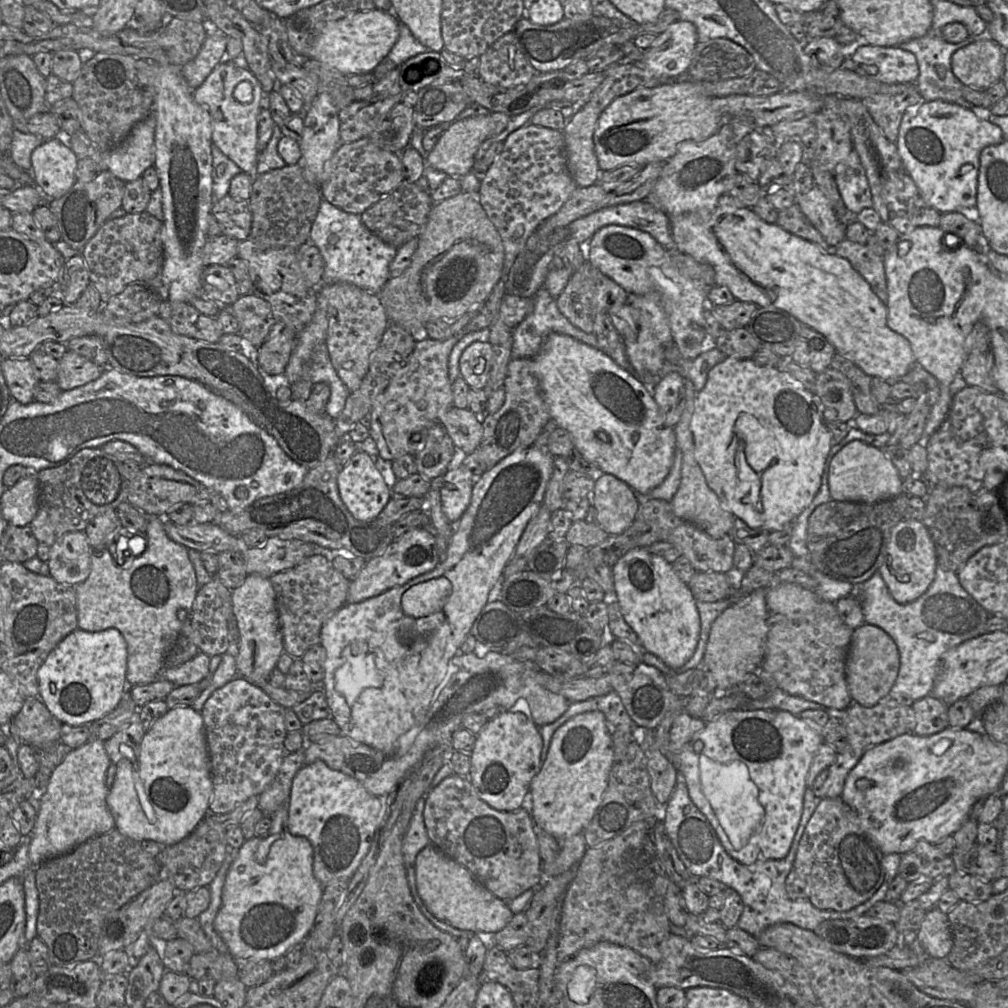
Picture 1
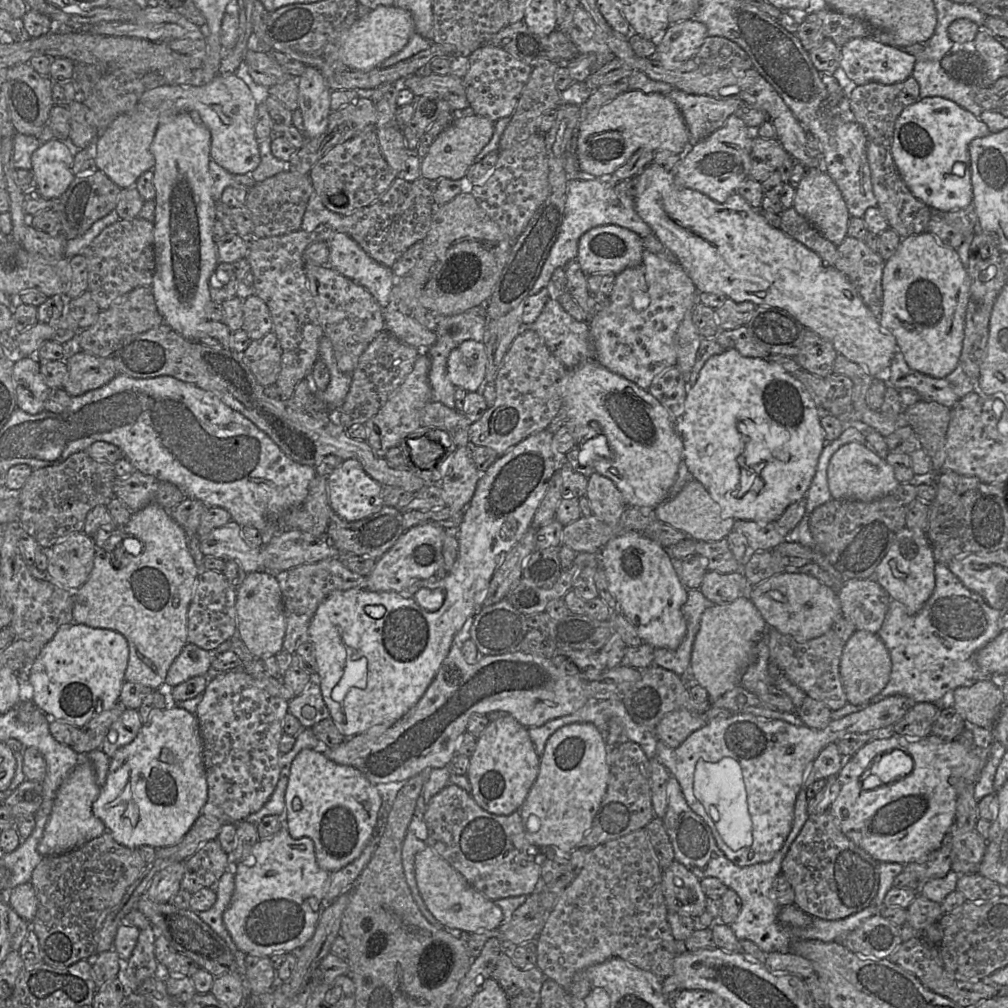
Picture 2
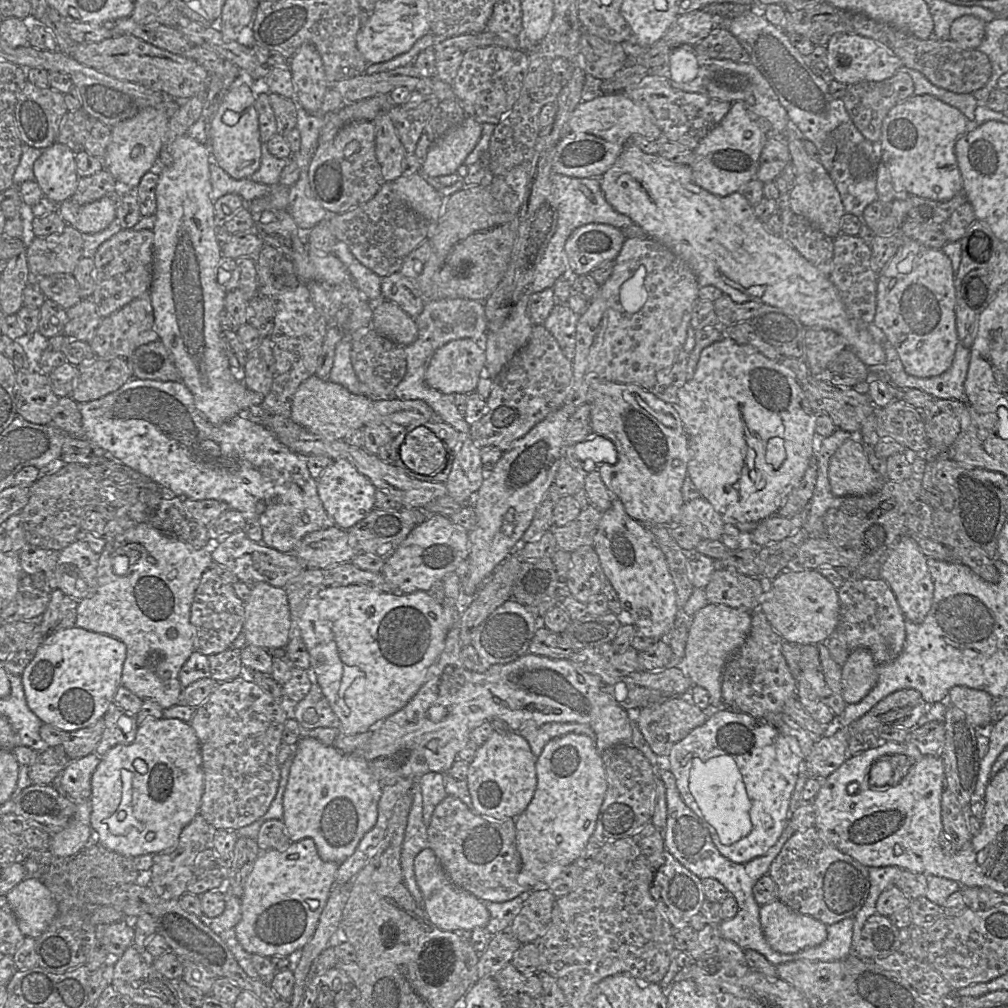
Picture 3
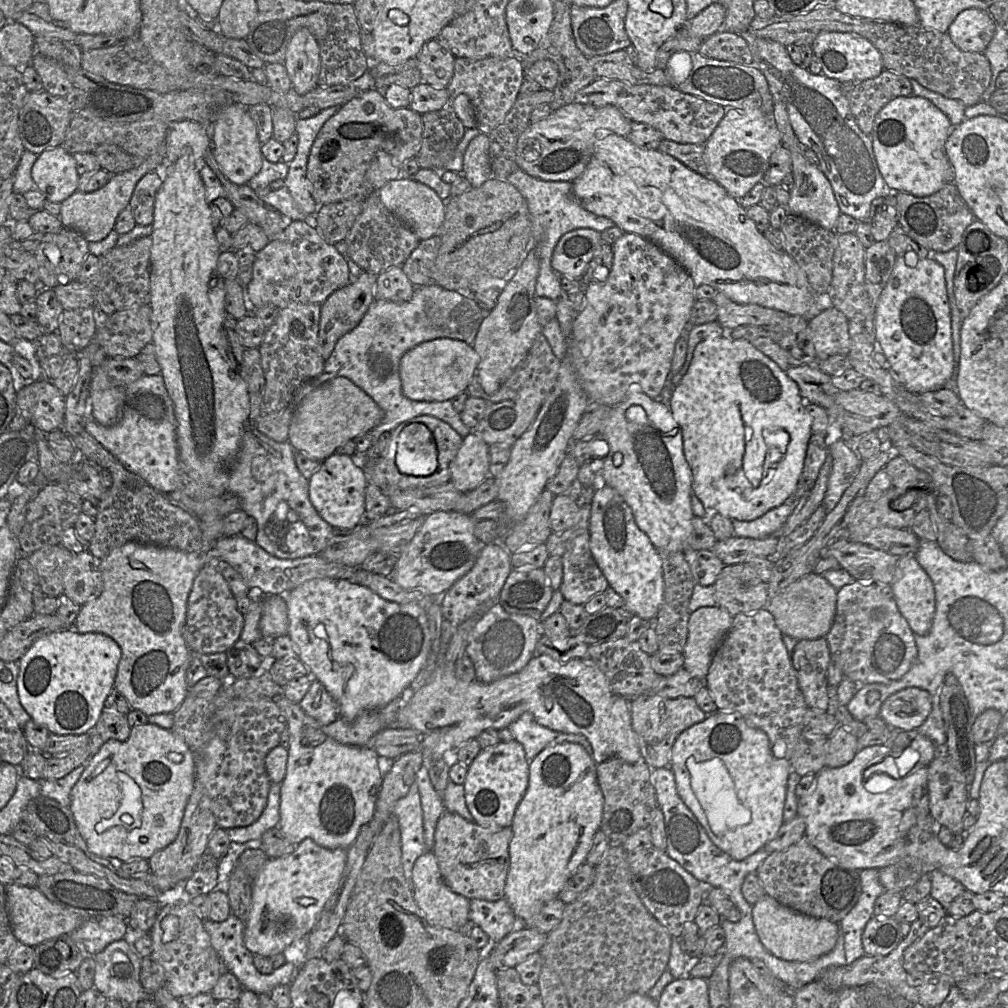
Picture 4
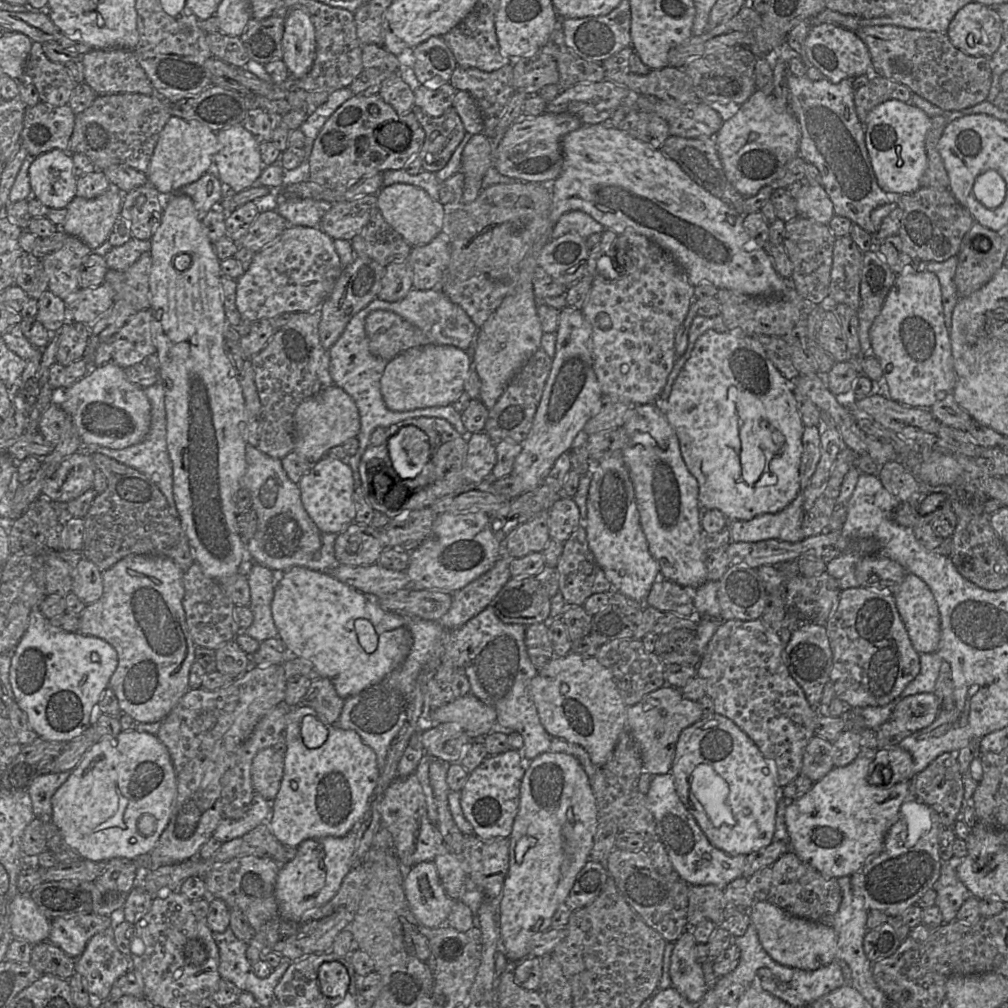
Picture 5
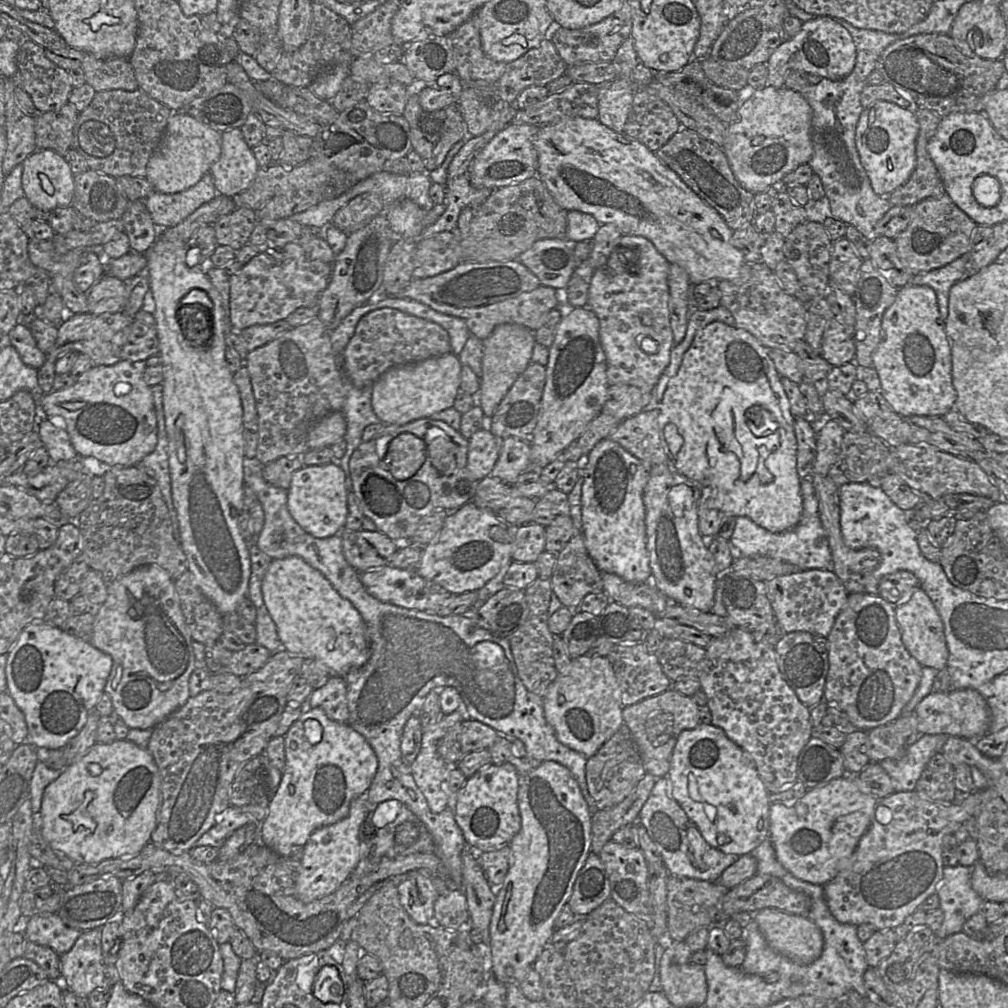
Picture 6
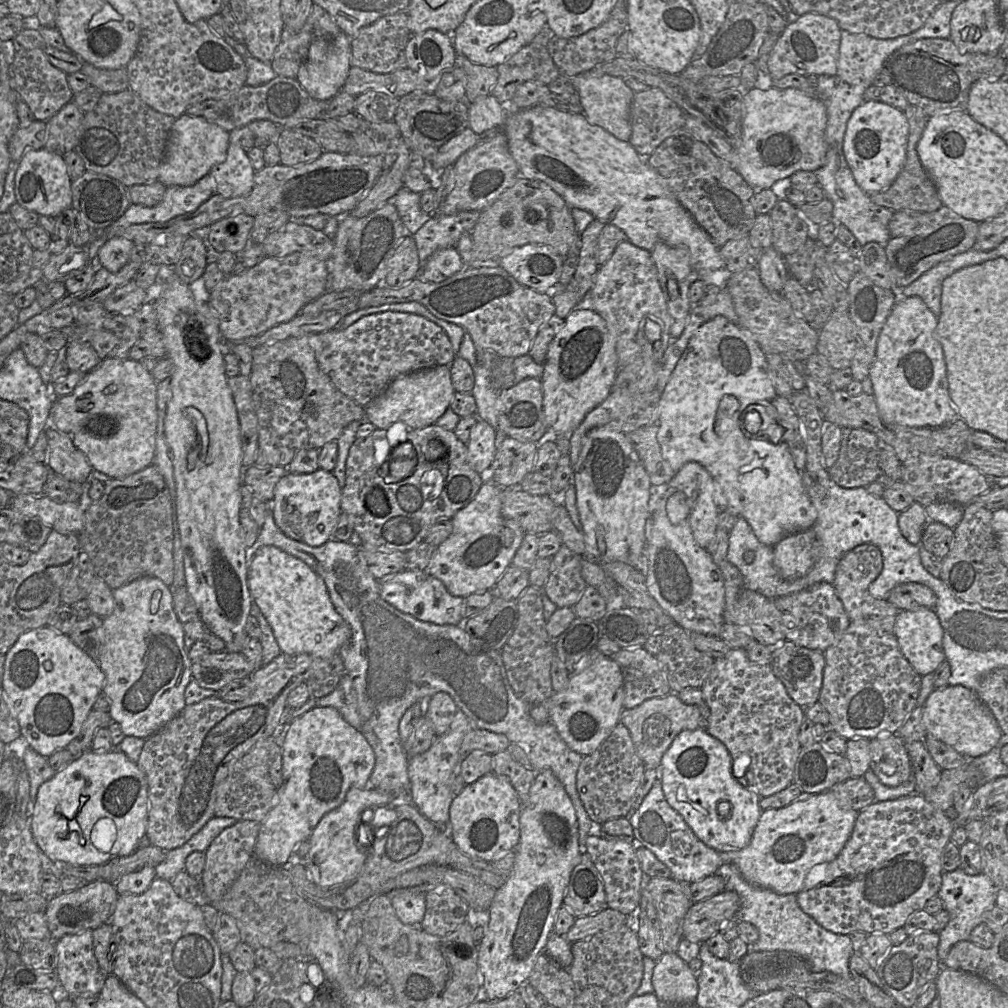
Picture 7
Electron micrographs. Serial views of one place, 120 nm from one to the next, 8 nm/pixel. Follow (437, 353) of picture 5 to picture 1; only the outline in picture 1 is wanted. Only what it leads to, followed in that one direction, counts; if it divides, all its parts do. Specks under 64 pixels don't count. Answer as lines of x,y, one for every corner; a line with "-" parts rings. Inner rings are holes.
473,342
462,353
459,370
471,389
483,390
493,366
494,352
489,342

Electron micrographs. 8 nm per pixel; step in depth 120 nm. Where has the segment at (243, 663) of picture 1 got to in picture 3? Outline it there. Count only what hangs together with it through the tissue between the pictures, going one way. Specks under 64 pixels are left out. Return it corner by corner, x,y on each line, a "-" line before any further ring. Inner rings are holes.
258,582
251,587
249,599
244,602
245,618
243,633
247,644
271,651
285,648
289,642
289,631
292,625
288,597
283,588

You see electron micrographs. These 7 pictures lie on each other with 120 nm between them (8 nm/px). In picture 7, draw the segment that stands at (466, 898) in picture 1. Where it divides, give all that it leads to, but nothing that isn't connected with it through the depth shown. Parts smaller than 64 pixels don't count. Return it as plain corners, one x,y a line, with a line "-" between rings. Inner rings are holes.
394,890
388,893
397,917
403,924
419,926
426,910
425,893
412,890

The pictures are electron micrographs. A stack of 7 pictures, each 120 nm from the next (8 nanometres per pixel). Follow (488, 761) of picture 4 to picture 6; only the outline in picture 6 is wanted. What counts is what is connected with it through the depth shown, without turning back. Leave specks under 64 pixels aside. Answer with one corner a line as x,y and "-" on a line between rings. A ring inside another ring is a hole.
490,763
467,778
455,796
455,821
469,848
479,853
491,852
509,845
521,828
518,808
520,777
510,763

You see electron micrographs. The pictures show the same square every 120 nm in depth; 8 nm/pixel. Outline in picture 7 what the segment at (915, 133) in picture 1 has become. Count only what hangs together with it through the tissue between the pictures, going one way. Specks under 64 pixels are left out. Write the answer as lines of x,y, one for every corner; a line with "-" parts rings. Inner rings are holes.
865,101
849,118
843,140
843,153
858,186
868,195
888,188
906,161
909,123
904,111
892,105

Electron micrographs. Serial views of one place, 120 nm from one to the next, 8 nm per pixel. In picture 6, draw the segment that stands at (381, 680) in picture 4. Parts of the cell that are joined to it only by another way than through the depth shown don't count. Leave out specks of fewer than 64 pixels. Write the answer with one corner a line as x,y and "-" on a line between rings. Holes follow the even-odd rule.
297,556
273,559
261,585
264,603
275,623
282,648
293,655
322,663
331,675
344,677
355,668
364,666
370,657
367,628
353,604
343,598
317,569

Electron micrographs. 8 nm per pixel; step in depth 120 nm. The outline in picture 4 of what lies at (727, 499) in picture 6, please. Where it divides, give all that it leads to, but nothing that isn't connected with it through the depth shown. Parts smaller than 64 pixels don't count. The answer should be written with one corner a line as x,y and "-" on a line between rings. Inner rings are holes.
725,332
723,335
708,337
698,343
687,372
677,386
673,388
667,404
683,434
684,455
693,474
692,492
709,512
721,514
731,520
752,521
792,499
803,470
807,447
813,434
812,419
806,410
806,402
800,394
797,383
749,341
733,339

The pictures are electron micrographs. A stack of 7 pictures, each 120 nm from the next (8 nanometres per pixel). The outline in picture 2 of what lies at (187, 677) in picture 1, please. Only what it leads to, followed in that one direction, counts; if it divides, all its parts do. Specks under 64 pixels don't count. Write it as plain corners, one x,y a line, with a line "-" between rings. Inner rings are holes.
187,642
171,664
164,685
173,688
190,678
206,675
211,661
211,652

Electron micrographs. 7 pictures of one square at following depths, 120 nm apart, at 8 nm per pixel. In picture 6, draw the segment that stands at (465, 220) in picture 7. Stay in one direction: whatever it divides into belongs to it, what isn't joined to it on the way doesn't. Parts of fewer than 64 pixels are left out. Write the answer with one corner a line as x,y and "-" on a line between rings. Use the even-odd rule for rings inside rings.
468,171
446,184
444,202
446,210
433,224
423,230
419,239
426,239
443,231
455,232
462,209
466,207
477,209
494,191
474,187
470,182

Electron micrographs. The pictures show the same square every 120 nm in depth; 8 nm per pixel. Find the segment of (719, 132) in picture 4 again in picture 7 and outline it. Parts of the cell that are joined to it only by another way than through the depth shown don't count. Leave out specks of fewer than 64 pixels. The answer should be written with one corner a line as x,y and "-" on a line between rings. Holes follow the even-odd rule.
753,87
743,96
743,122
741,142
735,148
735,169
756,191
772,188
778,199
780,188
789,186
789,177
798,170
817,171
825,162
827,143
825,132
827,110
817,97
812,97
796,88
778,89
771,87
761,90

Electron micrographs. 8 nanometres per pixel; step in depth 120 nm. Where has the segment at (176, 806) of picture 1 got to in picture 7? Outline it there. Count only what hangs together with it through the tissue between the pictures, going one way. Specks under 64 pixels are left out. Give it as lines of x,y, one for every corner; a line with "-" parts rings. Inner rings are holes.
112,748
110,751
104,753
87,750
75,757
67,766
57,771
52,778
40,785
30,820
30,828
36,844
51,861
79,865
102,865
113,859
129,856
140,846
140,841
143,837
147,837
148,812
148,784
144,773
138,767
137,763
132,762
123,752
116,748

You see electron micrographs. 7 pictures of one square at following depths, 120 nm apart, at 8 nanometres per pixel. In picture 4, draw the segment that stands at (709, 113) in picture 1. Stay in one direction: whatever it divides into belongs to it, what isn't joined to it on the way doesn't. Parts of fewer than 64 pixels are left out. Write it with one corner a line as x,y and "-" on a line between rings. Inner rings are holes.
570,103
553,111
547,118
531,123
521,134
516,146
517,165
528,175
541,180
574,182
593,156
598,141
597,130
627,137
631,124
632,121
614,106

